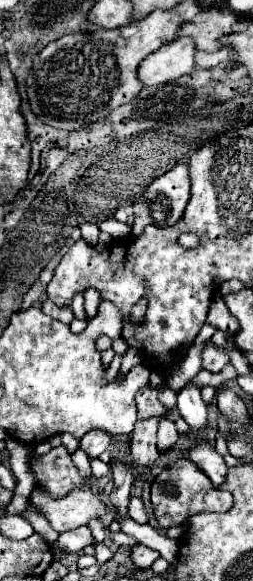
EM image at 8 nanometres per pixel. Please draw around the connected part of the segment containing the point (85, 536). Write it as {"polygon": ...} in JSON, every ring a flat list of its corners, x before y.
{"polygon":[[77,527,77,529,69,529,69,531,63,531,57,539,61,543,61,547,65,547,69,553,77,553,77,551,83,551,87,545,93,543,93,535,89,531,89,527]]}

